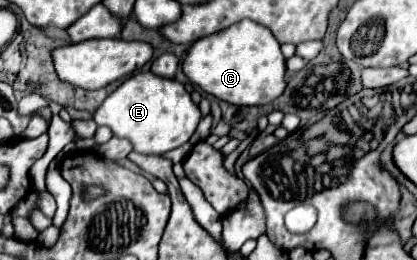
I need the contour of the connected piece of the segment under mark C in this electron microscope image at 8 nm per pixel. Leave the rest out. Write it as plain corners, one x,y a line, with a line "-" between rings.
251,19
195,41
183,61
183,71
193,85
233,105
267,105
281,97
287,87
287,65
281,45
267,27

